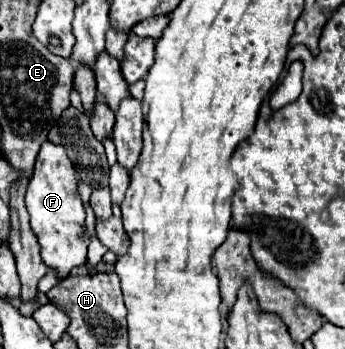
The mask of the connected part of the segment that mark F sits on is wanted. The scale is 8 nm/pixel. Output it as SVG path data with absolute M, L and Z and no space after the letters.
M46 140L38 152L36 168L26 192L26 208L30 212L30 226L38 236L42 248L42 260L46 266L54 268L60 278L66 278L72 268L86 262L86 232L84 232L84 206L78 194L78 178L72 160L66 156L62 144Z

